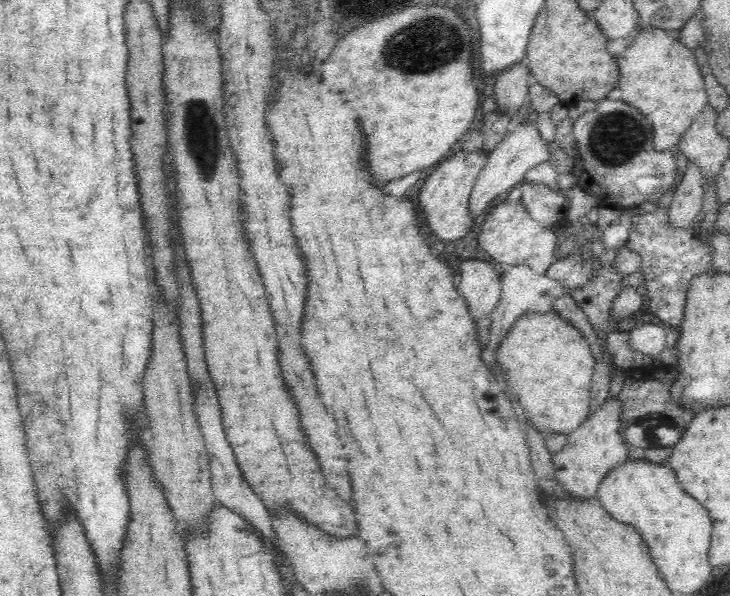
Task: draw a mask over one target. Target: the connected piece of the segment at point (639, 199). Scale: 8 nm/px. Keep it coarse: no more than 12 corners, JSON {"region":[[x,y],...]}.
{"region":[[622,99],[573,122],[578,184],[636,208],[674,184],[671,149]]}

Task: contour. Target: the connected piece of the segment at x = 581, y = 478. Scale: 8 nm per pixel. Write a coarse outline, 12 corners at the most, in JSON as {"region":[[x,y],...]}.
{"region":[[607,398],[552,454],[566,495],[596,496],[627,462],[623,403]]}

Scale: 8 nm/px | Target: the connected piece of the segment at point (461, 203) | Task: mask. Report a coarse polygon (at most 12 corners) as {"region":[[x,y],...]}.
{"region":[[455,149],[418,192],[426,226],[458,240],[488,151]]}

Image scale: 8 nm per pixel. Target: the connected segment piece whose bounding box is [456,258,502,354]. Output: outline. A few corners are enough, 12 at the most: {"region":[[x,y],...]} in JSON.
{"region":[[468,258],[456,288],[470,306],[487,354],[501,275]]}

